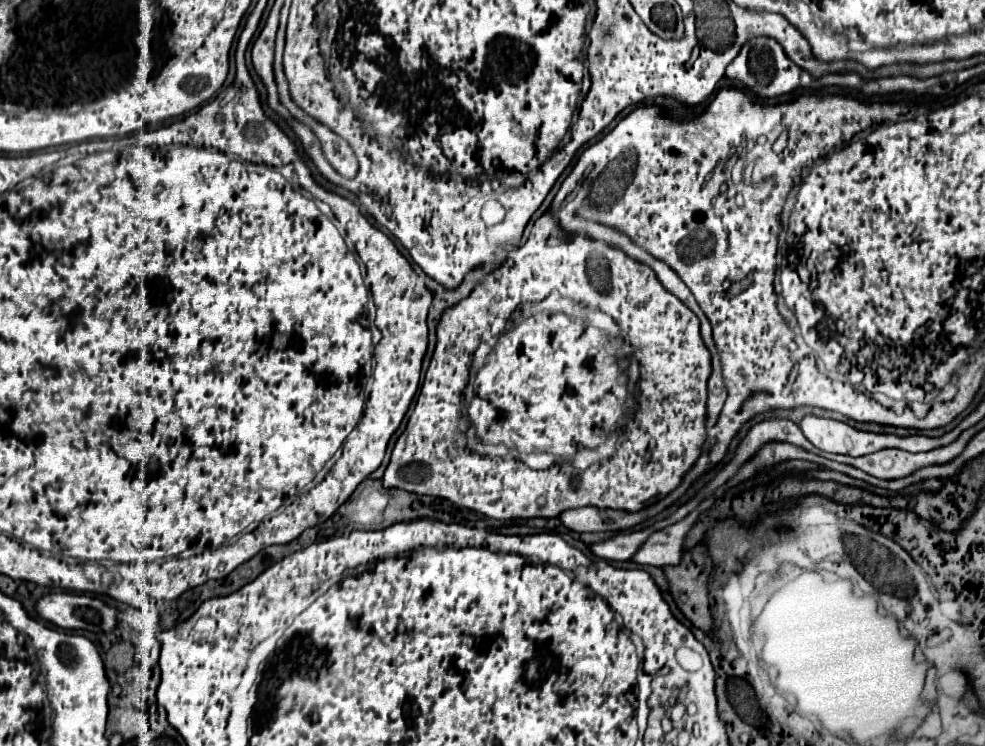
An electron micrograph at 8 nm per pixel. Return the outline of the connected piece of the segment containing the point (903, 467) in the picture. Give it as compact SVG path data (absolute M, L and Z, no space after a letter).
M958 436L948 446L940 446L936 450L920 452L920 454L904 452L904 450L898 450L898 448L884 448L884 450L878 450L876 454L866 454L866 456L860 456L860 458L852 458L852 456L844 456L844 454L828 454L828 458L852 464L856 468L862 468L864 472L868 472L872 476L892 480L892 478L906 476L920 466L928 466L928 464L936 464L936 462L948 462L954 456L958 456L964 450L966 444L968 444L968 440Z

